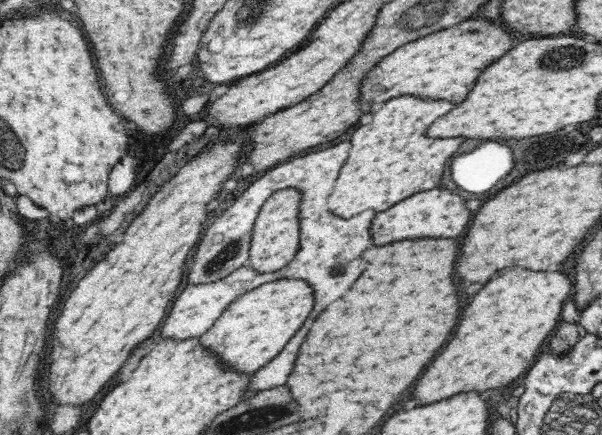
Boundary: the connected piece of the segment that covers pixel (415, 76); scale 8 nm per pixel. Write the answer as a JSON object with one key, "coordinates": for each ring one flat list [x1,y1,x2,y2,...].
{"coordinates":[[467,19,454,27,418,38,382,58,378,65,362,78,359,89,360,108,364,108,366,112,402,96,412,96,425,102,448,100,458,104,474,88,474,82,482,70,516,44,518,41,514,33,508,31,504,24,482,19]]}

